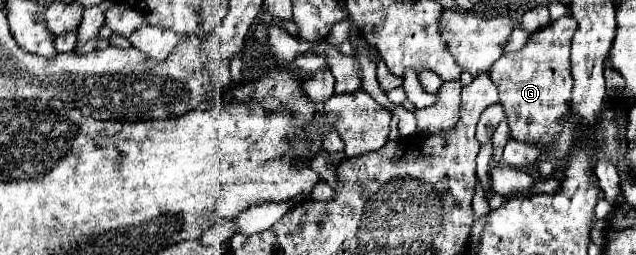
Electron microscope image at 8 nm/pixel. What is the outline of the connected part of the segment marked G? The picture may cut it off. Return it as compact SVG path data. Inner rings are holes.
M558 18L532 32L522 50L502 54L490 70L490 78L500 92L500 104L506 110L510 136L550 150L554 148L562 156L576 144L576 118L570 114L570 42L574 30L574 18Z

